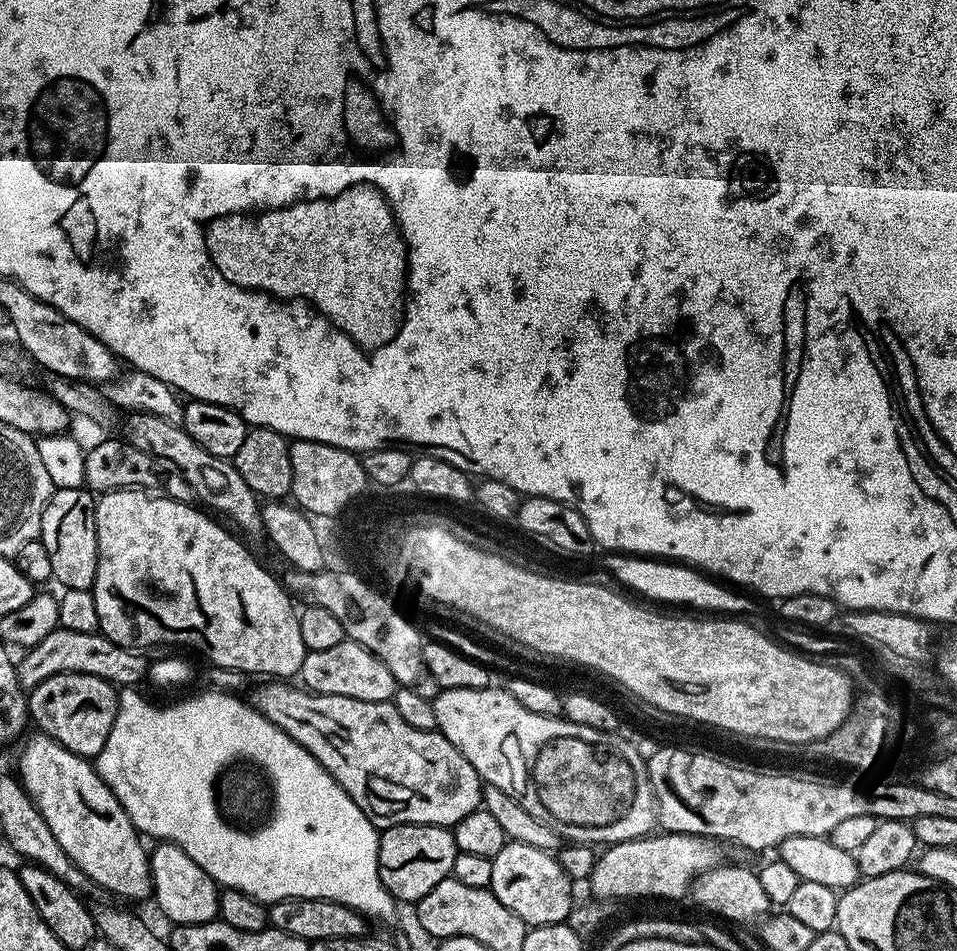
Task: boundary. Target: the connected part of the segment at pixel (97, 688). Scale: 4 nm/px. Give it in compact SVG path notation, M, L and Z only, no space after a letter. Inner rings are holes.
M77 672L54 674L54 678L38 682L27 697L31 723L37 724L43 735L58 741L66 750L85 758L95 758L102 746L106 746L106 738L110 738L114 726L118 692L101 676Z

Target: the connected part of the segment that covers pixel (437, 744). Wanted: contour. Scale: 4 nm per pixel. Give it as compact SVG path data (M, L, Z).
M260 682L260 685L252 692L250 703L252 707L260 711L267 720L274 722L274 726L278 726L283 732L290 734L290 738L294 738L294 742L298 742L298 746L306 749L306 751L340 783L342 790L346 790L346 794L366 814L366 818L370 818L370 822L378 830L393 828L399 824L439 824L441 826L454 826L458 822L462 822L462 818L466 818L466 814L470 814L481 807L482 781L479 774L474 770L474 766L470 766L468 759L465 758L439 730L435 732L414 730L414 726L402 722L402 714L398 714L395 703L386 700L382 702L362 702L361 700L342 698L341 696L320 696L318 693L307 691L300 686L295 688L292 682Z

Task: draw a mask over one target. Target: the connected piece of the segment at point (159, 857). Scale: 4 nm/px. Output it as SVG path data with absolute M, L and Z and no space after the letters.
M160 842L150 852L148 865L152 871L152 896L156 904L172 919L173 925L208 923L220 915L220 894L216 880L176 844Z

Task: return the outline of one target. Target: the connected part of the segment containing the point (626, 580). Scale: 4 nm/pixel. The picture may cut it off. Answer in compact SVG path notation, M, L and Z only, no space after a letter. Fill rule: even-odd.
M610 554L606 560L607 568L624 584L638 593L660 602L686 604L694 608L714 610L716 614L744 614L751 608L751 602L744 596L710 581L693 567L677 564L668 560L643 558L626 554Z

